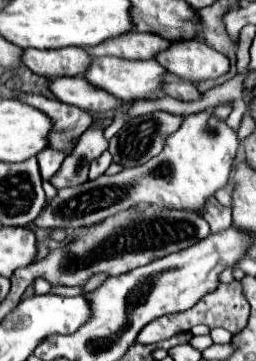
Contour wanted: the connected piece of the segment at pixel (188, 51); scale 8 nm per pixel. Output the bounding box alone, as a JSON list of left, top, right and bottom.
[155,39,229,81]

